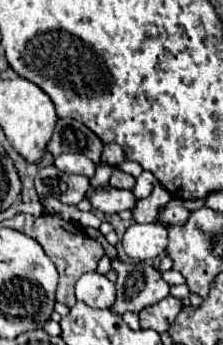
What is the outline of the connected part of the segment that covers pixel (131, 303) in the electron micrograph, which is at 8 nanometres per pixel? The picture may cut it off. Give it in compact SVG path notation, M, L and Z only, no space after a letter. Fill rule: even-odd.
M113 259L111 269L117 273L117 301L111 307L111 311L117 315L125 311L139 313L143 307L169 295L169 283L161 277L161 271L147 261L123 263Z

